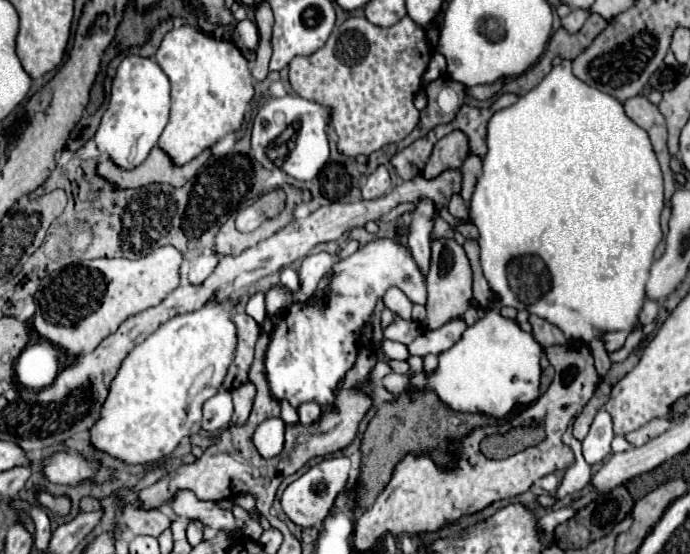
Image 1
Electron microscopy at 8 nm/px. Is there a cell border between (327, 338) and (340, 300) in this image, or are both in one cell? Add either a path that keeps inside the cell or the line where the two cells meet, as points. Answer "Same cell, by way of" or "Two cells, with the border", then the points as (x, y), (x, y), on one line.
Same cell, by way of (331, 320)

